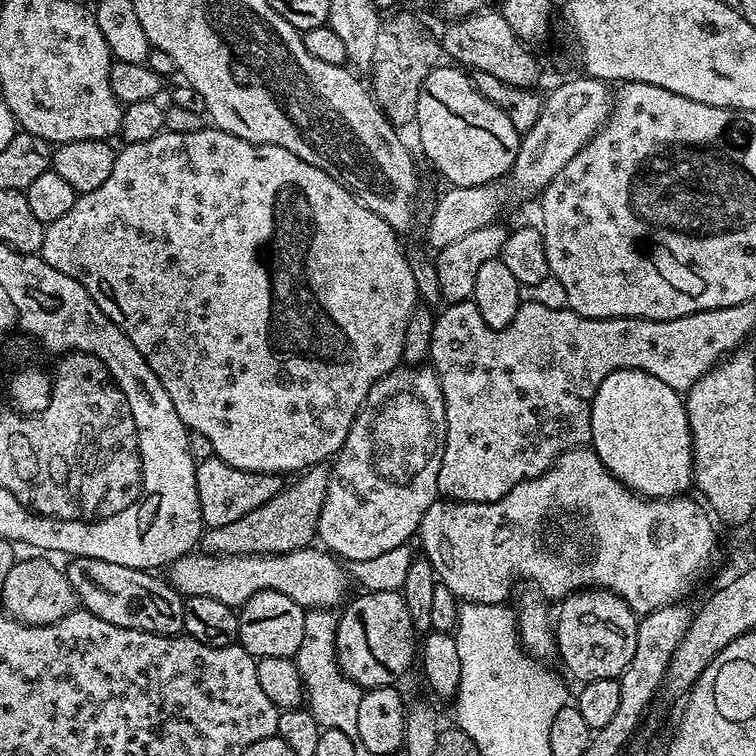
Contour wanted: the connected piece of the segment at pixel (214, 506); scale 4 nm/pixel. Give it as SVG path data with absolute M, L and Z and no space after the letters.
M214 455L199 461L196 465L198 502L202 510L202 518L208 528L227 526L230 522L235 522L237 518L250 514L250 510L258 510L262 502L270 502L274 494L283 490L285 483L283 475L275 472L238 470L238 466L230 466Z

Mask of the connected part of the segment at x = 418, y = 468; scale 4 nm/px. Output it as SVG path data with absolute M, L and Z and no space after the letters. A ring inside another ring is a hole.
M401 366L386 374L370 390L366 402L346 434L346 442L334 457L326 502L318 518L318 540L337 557L353 560L375 558L386 550L408 544L419 533L420 523L430 510L440 487L438 470L446 450L446 406L440 379L428 366Z

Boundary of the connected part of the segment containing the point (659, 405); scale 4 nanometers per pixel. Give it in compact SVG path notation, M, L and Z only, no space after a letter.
M620 368L598 386L592 399L590 447L637 495L667 499L693 487L692 435L681 393L641 368Z

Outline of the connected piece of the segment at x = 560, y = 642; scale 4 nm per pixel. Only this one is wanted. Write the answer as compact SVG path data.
M585 588L583 592L573 592L559 601L560 613L554 616L554 635L558 657L564 662L564 668L580 680L581 685L599 682L602 678L619 680L620 675L630 666L630 658L634 658L634 646L638 642L638 613L623 598L605 588Z

